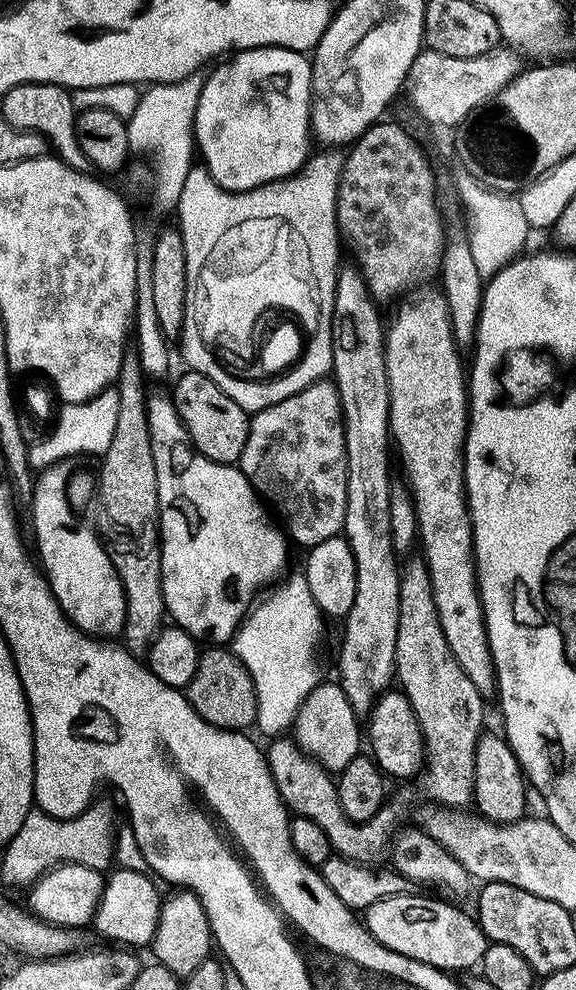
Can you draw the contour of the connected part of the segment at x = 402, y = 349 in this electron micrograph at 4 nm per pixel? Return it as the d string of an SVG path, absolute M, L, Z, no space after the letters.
M421 286L405 295L399 301L400 309L396 317L386 328L386 339L384 341L385 368L389 382L389 430L391 432L391 443L394 445L395 455L400 455L404 468L408 471L406 483L412 489L412 498L416 501L416 517L418 518L419 547L424 547L422 559L430 570L430 582L434 590L434 604L438 606L438 620L442 622L442 632L446 634L446 642L450 642L450 650L466 670L466 678L474 682L474 686L485 698L495 697L496 690L496 668L492 665L492 651L488 649L488 632L484 629L484 605L480 603L480 593L476 582L476 561L472 555L472 516L468 513L468 497L464 488L464 440L468 434L468 418L470 415L470 393L466 387L466 364L460 361L461 349L456 343L456 335L452 332L452 315L448 312L448 298L443 291L436 286Z

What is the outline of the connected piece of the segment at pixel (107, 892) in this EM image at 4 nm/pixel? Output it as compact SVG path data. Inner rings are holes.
M120 868L113 876L109 875L104 881L100 905L96 907L94 928L106 939L117 940L120 943L117 945L120 946L151 945L158 926L162 892L156 889L157 881L151 875L141 872L135 872L132 868Z

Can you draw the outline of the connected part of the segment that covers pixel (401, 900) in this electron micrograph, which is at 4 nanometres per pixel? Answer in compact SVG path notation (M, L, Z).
M405 894L403 896L391 896L382 898L364 909L362 923L369 934L382 946L402 954L406 958L414 958L418 962L428 964L432 968L438 968L441 972L457 974L463 968L476 968L480 959L486 954L489 939L480 928L475 915L467 916L460 908L455 908L455 903L444 898L432 896L416 896L417 894Z

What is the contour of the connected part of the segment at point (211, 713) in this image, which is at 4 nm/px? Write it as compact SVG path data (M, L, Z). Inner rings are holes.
M208 646L201 651L198 670L188 683L186 695L193 710L215 728L238 732L251 729L256 723L256 687L247 666L227 647Z

